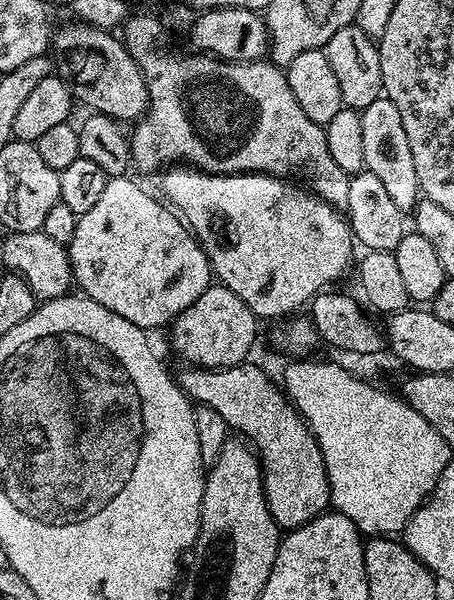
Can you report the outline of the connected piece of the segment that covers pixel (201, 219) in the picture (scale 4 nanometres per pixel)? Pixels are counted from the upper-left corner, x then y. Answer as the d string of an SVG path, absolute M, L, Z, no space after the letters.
M184 164L169 167L161 175L160 186L164 197L183 218L187 227L199 241L207 254L208 260L211 262L213 275L223 284L225 288L231 290L232 293L238 294L240 298L248 306L257 318L264 316L280 316L279 318L288 318L296 312L300 307L307 305L312 297L317 296L319 292L325 291L344 271L348 268L348 263L352 260L352 248L354 249L354 237L352 228L347 222L345 213L339 208L333 208L322 198L318 198L314 193L308 191L307 188L299 183L285 180L279 176L265 176L262 172L240 173L238 175L214 175L211 172L203 172Z

